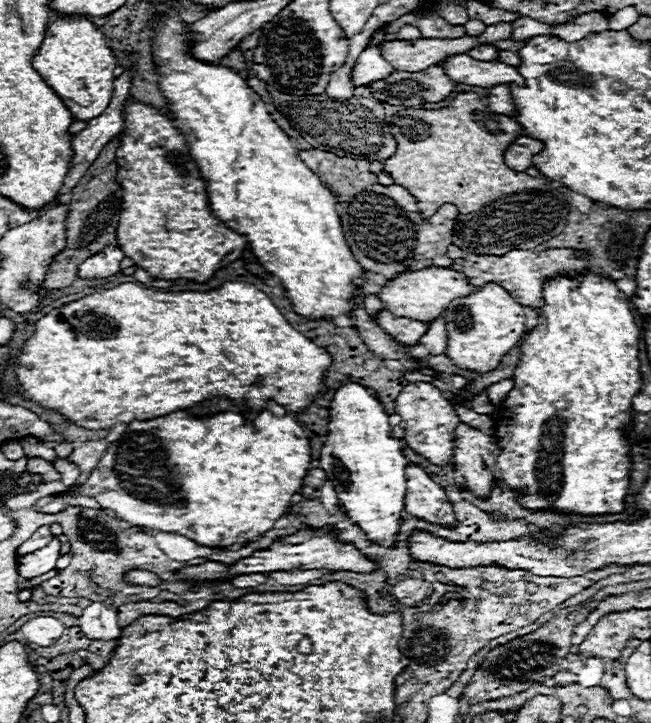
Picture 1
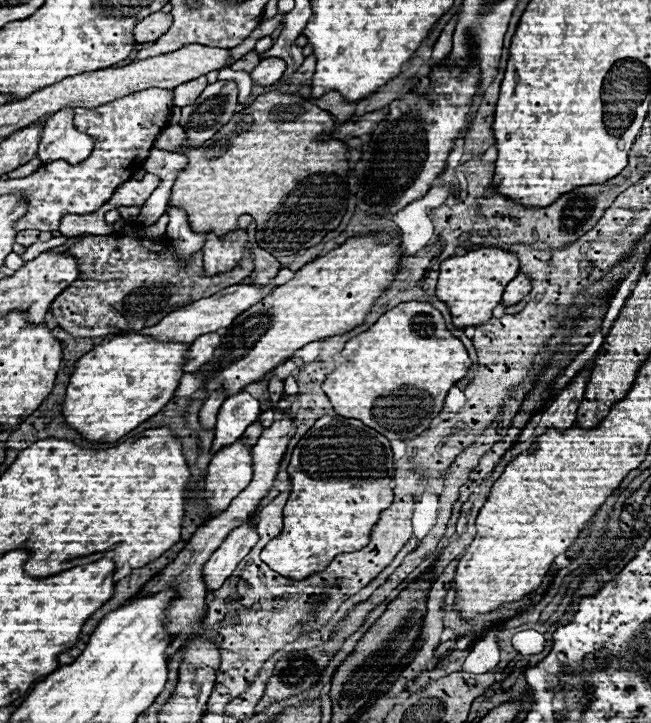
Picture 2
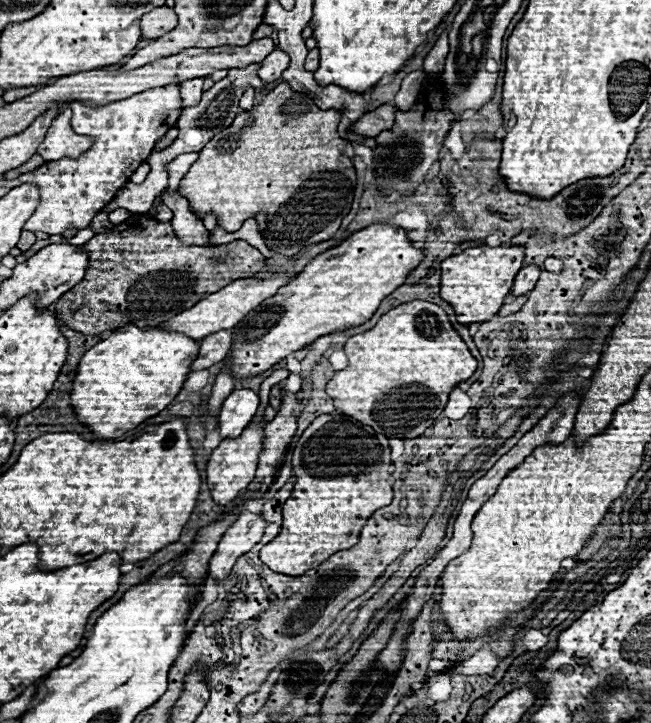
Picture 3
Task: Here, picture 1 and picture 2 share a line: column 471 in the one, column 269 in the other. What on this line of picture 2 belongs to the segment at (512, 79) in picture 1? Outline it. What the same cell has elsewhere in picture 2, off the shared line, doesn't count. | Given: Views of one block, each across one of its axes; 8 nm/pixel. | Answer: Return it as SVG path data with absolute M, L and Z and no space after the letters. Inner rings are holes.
M264 58L252 72L252 80L260 86L270 86L282 78L286 62L282 58Z

